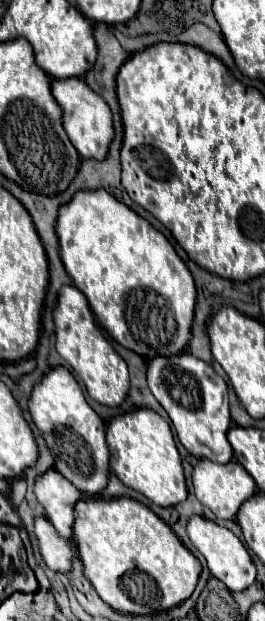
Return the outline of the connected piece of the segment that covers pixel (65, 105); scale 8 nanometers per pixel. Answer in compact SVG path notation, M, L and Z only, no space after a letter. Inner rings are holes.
M66 78L66 80L54 80L52 82L52 94L60 108L64 110L64 130L74 144L74 148L80 152L82 158L94 158L104 160L110 148L110 142L114 140L114 124L112 124L112 112L110 106L104 102L100 94L90 90L84 80L80 78Z

